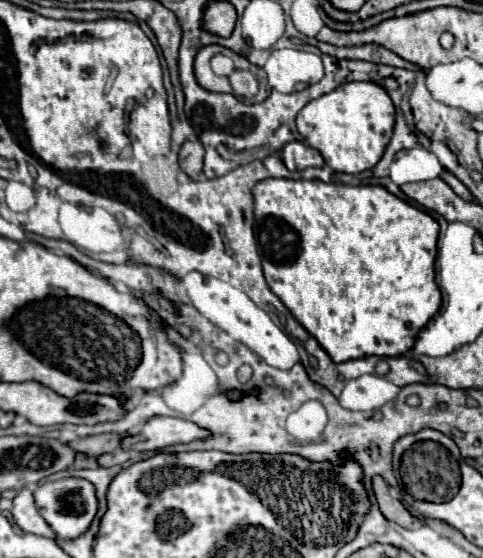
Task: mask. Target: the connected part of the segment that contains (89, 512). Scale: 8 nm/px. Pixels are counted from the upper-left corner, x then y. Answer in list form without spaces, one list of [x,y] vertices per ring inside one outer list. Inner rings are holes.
[[[61,478],[55,482],[45,482],[33,492],[33,498],[35,498],[35,506],[41,512],[41,516],[45,518],[45,522],[63,540],[75,540],[81,534],[85,534],[99,508],[99,502],[95,496],[95,486],[83,478]]]

